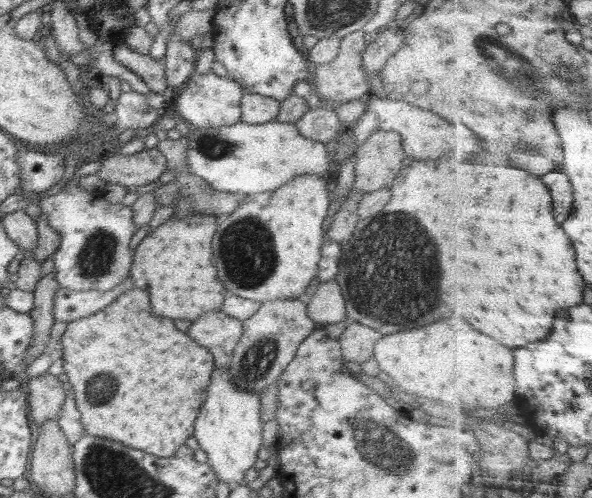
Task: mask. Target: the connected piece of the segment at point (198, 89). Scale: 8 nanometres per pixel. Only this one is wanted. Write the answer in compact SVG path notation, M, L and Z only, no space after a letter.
M215 72L191 73L184 88L177 92L174 104L178 108L180 118L196 129L214 129L216 127L232 127L241 122L241 86L230 79L218 77Z

